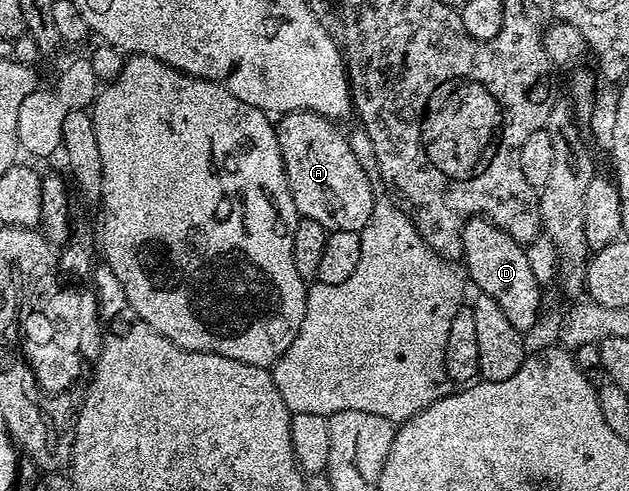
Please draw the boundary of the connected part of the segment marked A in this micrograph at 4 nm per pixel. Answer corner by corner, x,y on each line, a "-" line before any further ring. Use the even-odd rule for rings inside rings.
289,111
280,119
283,120
278,120
275,132
277,133
277,141
281,145
281,157
283,158
285,173
287,174
287,180
289,181
289,193
293,197
293,205
299,210
300,216
305,219
317,221
328,233
332,231
362,231
365,225
369,225
369,217
371,216
371,210
373,209
373,205
377,198
377,192
371,188
372,176
365,169
361,169
361,161
357,161
357,157
353,153
350,138
348,138
346,134
342,135
342,133
335,128
338,126
336,126
332,120
327,119
323,115
313,113
312,111

